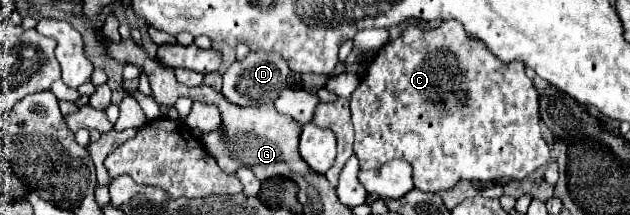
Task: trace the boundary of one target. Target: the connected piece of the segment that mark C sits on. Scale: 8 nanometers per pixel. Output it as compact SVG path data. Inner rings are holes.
M445 21L439 29L431 29L431 31L423 31L417 25L409 25L399 39L385 43L377 51L373 61L369 63L365 75L361 77L359 87L351 95L351 119L353 119L353 127L355 127L353 151L361 161L361 169L375 169L391 159L405 159L413 165L415 187L421 191L429 191L429 193L449 189L463 179L497 181L497 183L511 181L511 179L525 179L549 163L549 147L543 141L541 127L539 127L539 93L537 93L533 81L525 75L525 65L519 61L503 63L503 61L495 59L485 47L479 47L479 43L471 43L471 39L467 39L467 33L463 31L463 25L459 21Z

